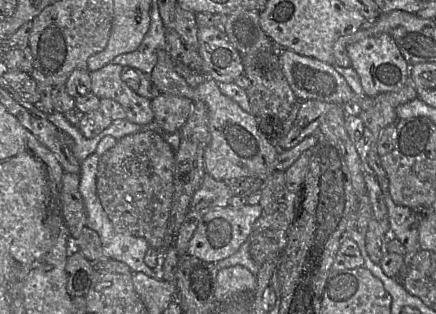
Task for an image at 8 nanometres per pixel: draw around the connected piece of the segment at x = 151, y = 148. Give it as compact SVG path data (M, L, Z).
M148 130L126 135L107 150L99 160L96 191L114 229L123 234L145 238L150 247L159 250L165 244L174 198L174 163L176 152L163 136Z

